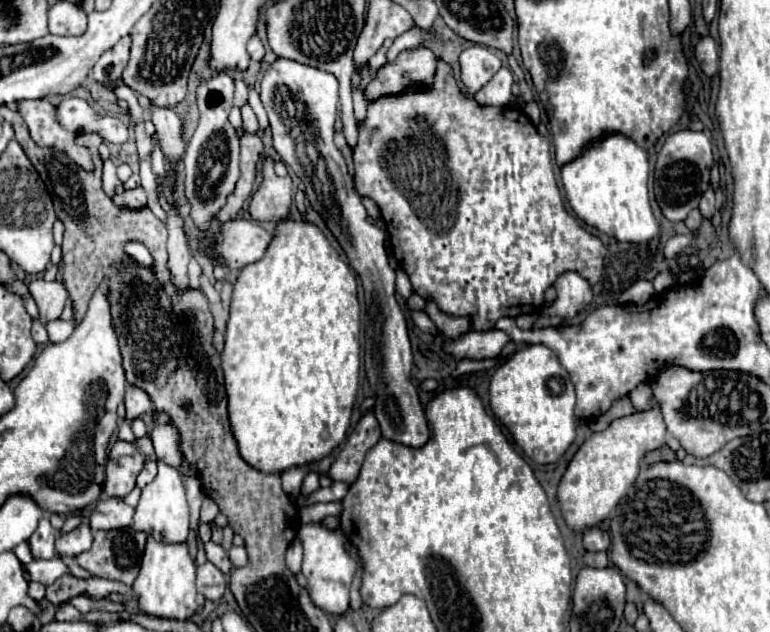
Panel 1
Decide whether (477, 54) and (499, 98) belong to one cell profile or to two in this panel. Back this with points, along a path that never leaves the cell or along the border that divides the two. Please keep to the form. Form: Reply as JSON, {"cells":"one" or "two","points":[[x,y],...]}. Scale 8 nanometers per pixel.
{"cells":"two","points":[[474,96],[505,65]]}

